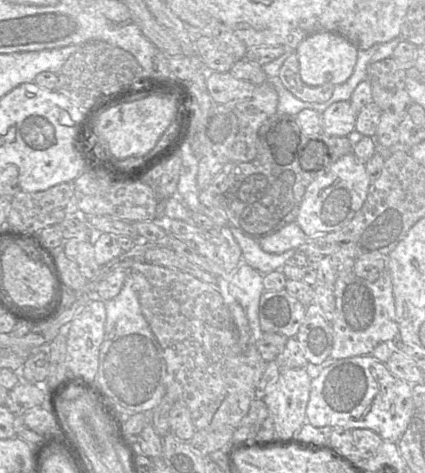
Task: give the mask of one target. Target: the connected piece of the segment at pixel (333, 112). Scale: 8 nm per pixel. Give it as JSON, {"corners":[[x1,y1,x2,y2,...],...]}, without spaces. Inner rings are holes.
{"corners":[[338,101,321,113,322,132,329,136,348,137,355,130,357,113,350,101]]}

